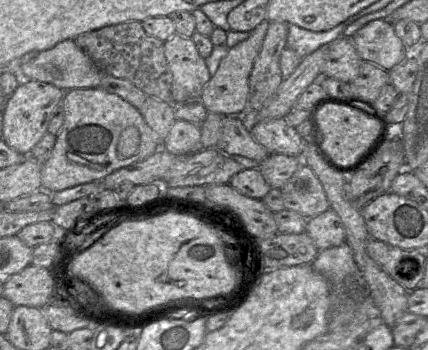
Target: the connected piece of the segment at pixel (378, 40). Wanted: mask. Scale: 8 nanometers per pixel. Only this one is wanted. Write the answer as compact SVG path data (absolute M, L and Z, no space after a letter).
M390 20L371 21L348 39L351 39L363 61L386 71L406 57L407 48L396 35Z

